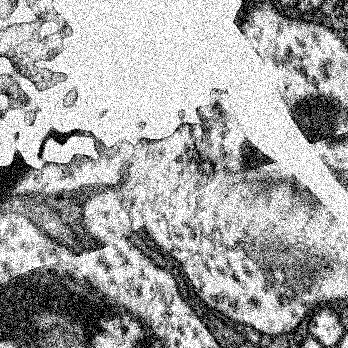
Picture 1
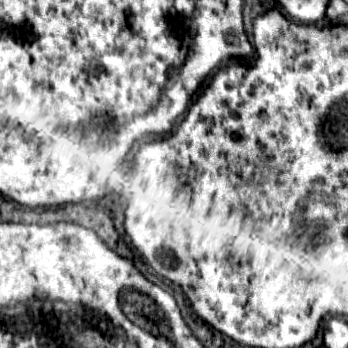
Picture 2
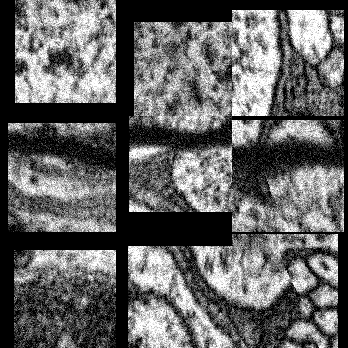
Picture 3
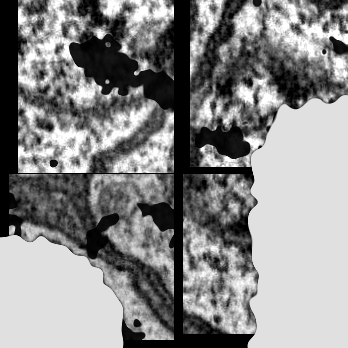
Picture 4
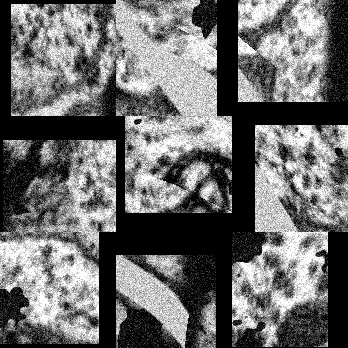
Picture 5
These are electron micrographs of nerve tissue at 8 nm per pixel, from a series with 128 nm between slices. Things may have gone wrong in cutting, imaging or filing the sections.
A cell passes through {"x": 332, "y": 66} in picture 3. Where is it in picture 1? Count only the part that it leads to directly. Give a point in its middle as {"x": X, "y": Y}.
{"x": 311, "y": 0}

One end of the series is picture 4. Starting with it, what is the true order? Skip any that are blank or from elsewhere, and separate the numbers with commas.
4, 5, 2, 1, 3

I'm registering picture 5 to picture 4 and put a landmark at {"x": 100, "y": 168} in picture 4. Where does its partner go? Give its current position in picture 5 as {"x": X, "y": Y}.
{"x": 242, "y": 17}

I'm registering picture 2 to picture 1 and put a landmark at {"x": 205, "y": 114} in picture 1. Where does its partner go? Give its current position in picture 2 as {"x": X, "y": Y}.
{"x": 262, "y": 107}

